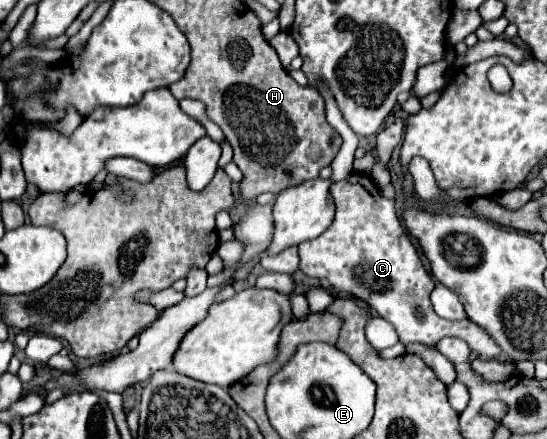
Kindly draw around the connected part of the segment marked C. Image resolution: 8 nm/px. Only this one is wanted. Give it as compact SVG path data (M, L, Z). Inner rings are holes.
M353 172L349 178L331 184L331 196L335 200L335 218L331 226L317 238L299 244L301 252L301 264L299 268L313 278L327 278L339 292L345 292L357 300L363 300L371 312L379 314L387 322L391 322L401 338L403 344L409 342L421 342L427 346L435 346L441 338L445 336L455 336L461 338L469 344L473 352L479 354L479 360L509 360L507 356L501 354L501 348L471 320L445 320L439 318L433 310L433 304L429 300L435 280L429 276L429 272L423 268L423 262L417 254L415 244L411 242L411 234L407 232L403 220L397 216L395 202L381 196L379 188L373 184L373 180L367 174Z

